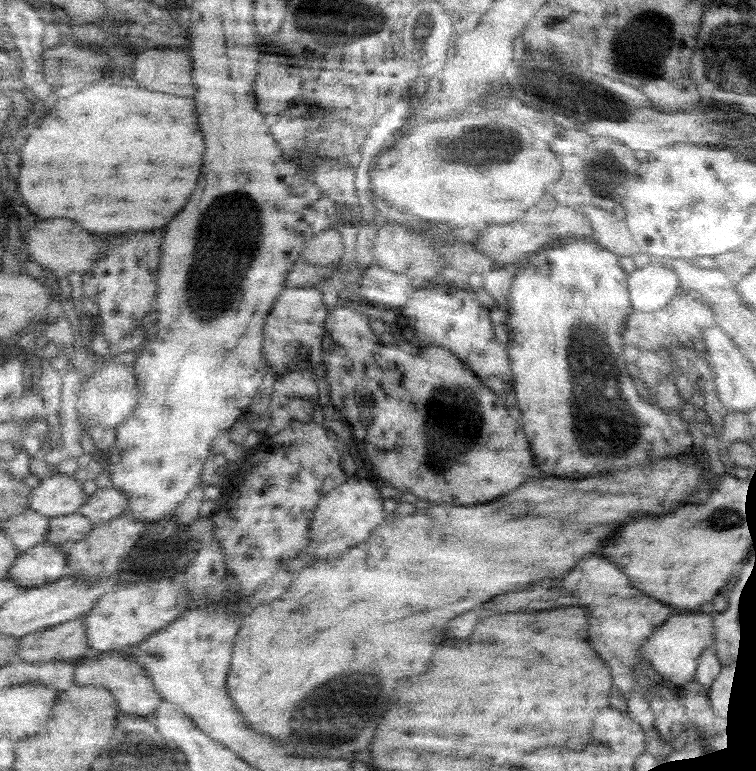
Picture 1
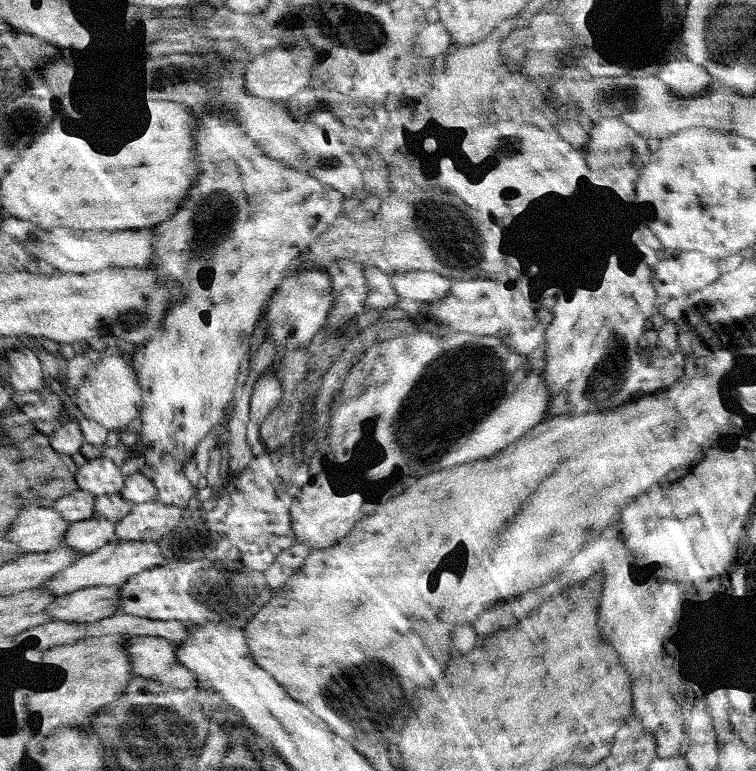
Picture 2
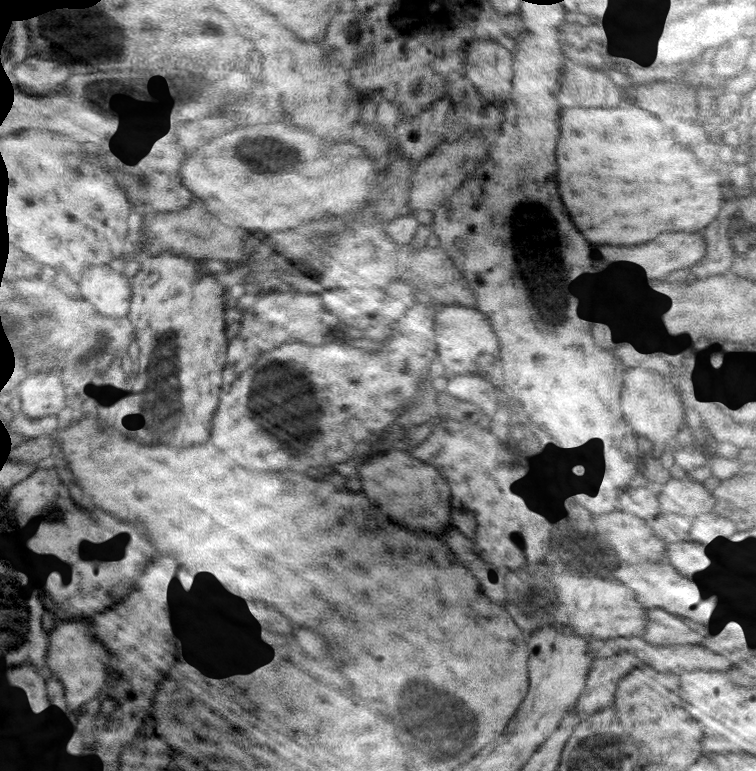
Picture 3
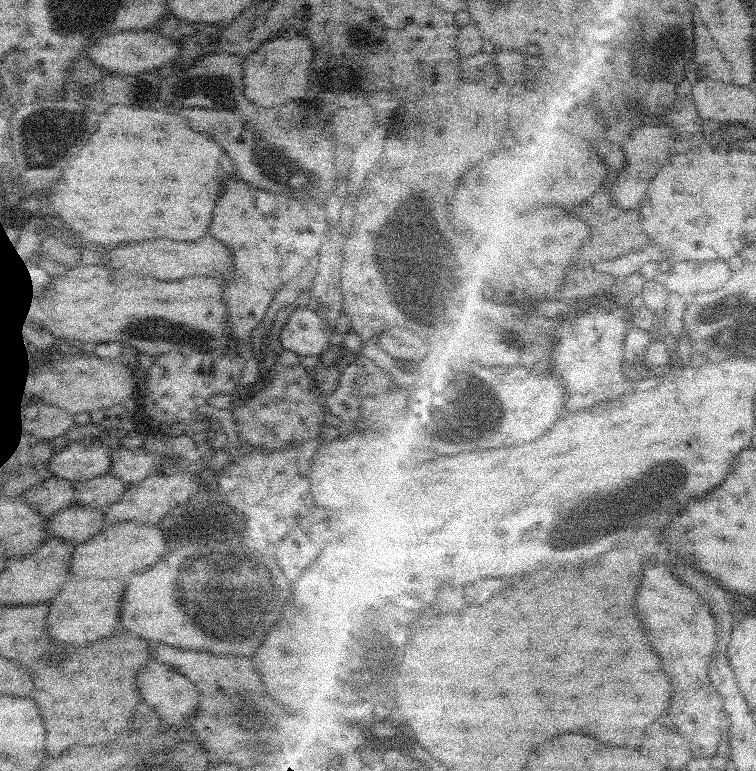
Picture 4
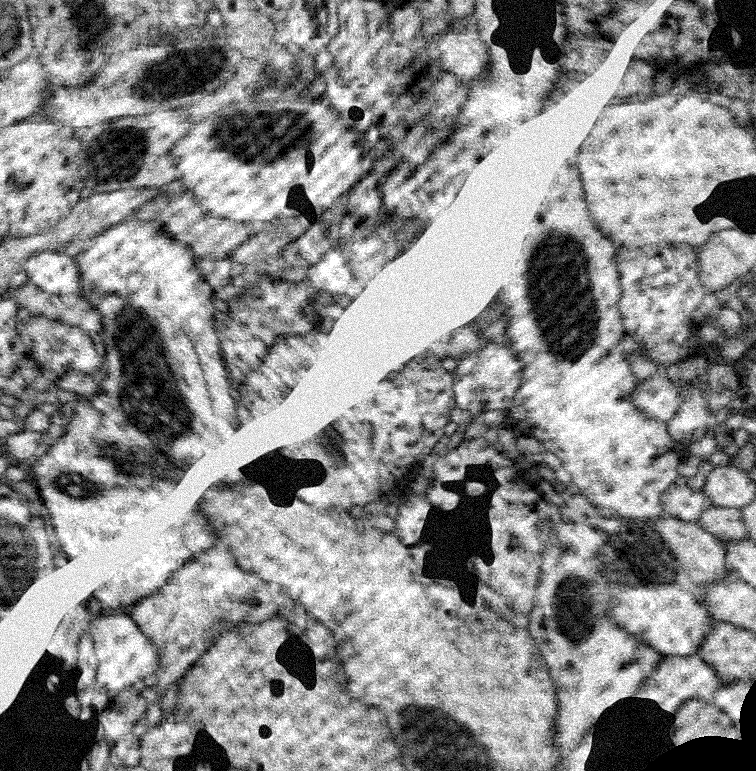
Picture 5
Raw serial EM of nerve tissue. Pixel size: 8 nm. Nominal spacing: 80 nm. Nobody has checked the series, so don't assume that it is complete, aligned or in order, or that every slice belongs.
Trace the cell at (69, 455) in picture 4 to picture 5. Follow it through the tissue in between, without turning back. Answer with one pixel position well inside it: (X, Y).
(727, 486)

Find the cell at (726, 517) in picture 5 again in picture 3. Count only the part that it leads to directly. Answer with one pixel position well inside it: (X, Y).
(667, 526)

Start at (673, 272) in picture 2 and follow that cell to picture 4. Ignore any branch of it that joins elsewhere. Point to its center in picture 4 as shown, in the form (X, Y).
(691, 278)

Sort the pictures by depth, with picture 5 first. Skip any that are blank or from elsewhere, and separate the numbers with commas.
5, 1, 3, 2, 4

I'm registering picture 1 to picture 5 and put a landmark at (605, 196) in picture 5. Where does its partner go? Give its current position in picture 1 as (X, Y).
(177, 176)

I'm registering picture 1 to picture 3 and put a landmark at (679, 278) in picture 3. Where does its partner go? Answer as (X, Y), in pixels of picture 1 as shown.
(63, 272)

